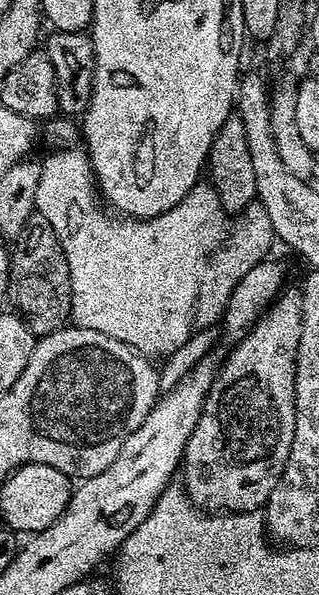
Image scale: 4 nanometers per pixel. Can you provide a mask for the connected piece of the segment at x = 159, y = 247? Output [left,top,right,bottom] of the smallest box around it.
[35,149,276,357]

